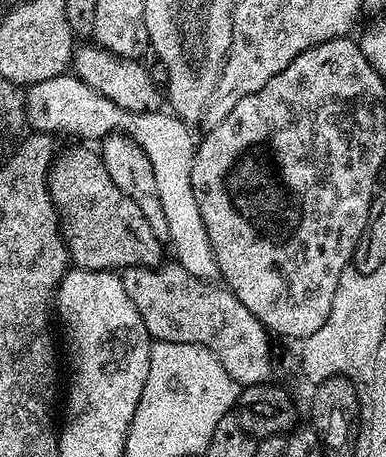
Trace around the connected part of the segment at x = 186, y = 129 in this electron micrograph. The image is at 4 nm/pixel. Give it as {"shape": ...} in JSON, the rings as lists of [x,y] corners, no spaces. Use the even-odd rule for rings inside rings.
{"shape":[[[186,123],[183,128],[142,128],[142,146],[145,155],[152,163],[155,173],[156,190],[160,206],[167,217],[167,243],[175,254],[173,259],[192,276],[206,281],[215,281],[219,276],[219,265],[208,240],[200,208],[197,207],[195,192],[191,184],[191,164],[197,150],[197,139],[192,136],[191,127]]]}

